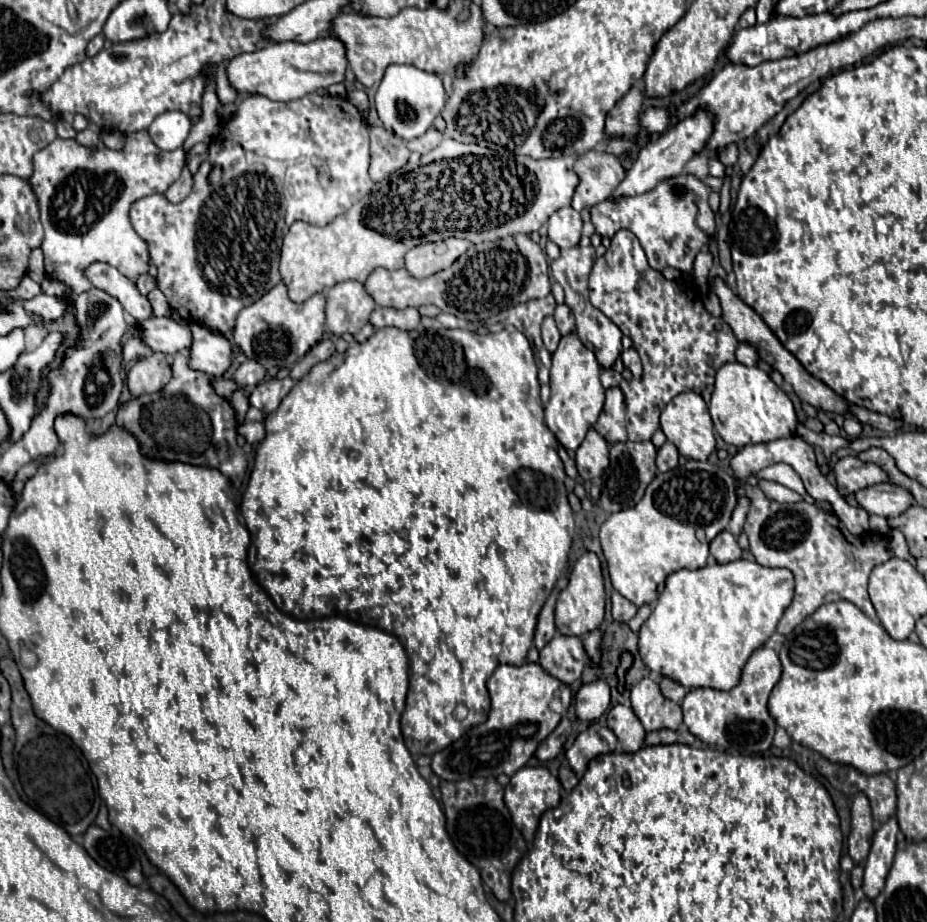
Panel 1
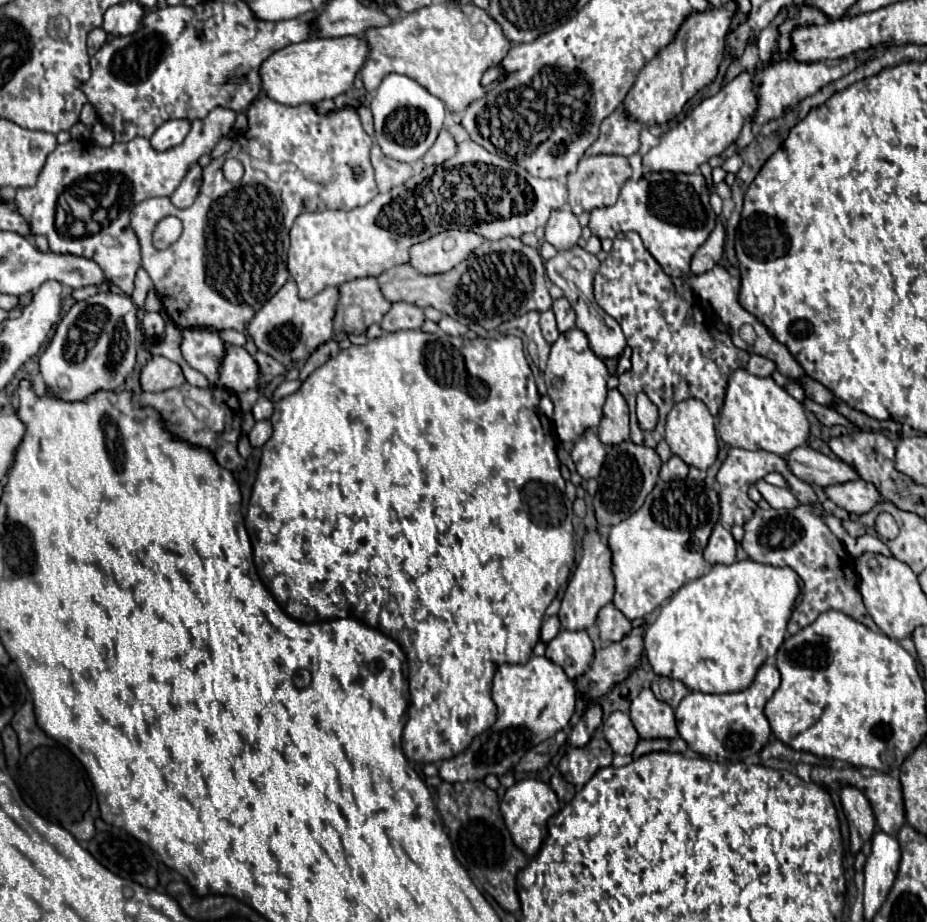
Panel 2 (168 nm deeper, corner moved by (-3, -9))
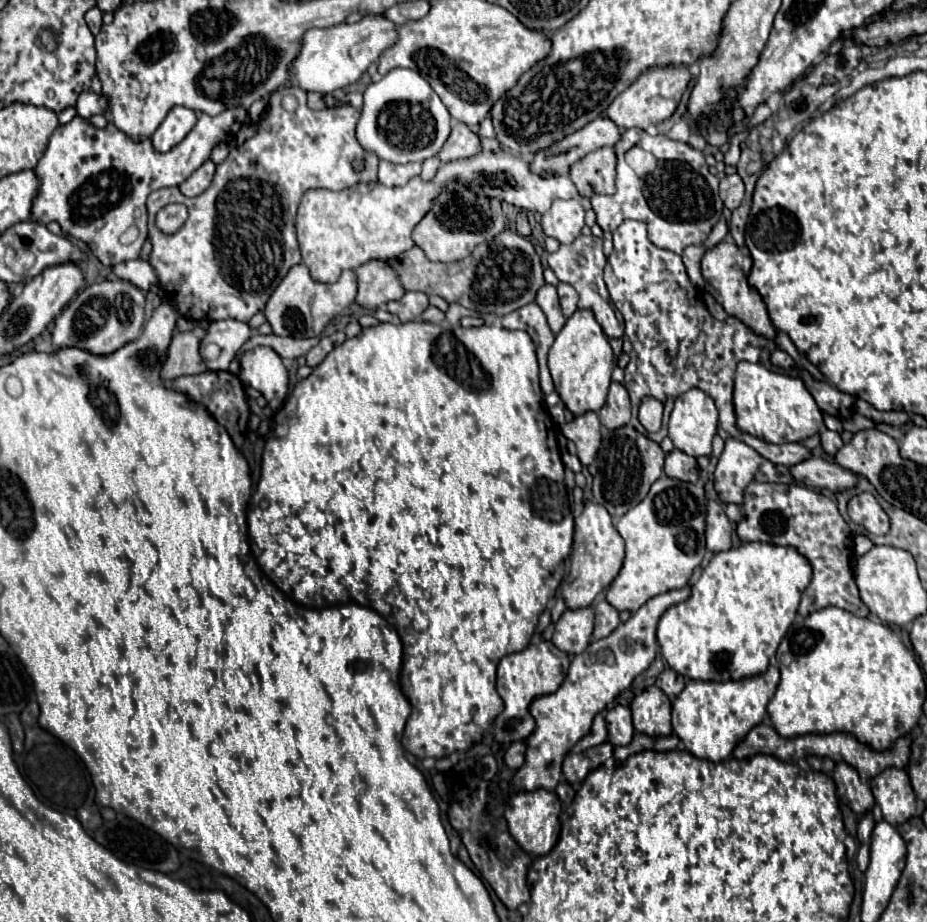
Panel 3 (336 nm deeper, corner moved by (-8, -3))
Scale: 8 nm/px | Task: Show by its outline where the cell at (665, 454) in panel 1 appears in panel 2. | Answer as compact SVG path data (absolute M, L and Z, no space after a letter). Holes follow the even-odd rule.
M672 455L672 457L662 465L662 469L660 469L660 479L662 479L662 481L686 479L686 475L688 475L688 465L686 465L680 457L676 457L676 455Z

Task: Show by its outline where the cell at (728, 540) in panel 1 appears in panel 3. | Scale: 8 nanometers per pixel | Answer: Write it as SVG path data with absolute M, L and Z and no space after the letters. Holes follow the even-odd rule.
M707 501L705 515L705 539L707 549L713 553L727 551L731 547L731 521L725 515L725 507L719 501Z

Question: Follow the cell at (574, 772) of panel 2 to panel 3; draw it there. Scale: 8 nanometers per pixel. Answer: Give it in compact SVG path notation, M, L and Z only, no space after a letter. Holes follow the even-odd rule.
M611 743L591 747L583 753L569 753L563 761L563 777L571 785L579 785L579 783L585 781L589 771L603 765L611 757L613 757L613 745Z

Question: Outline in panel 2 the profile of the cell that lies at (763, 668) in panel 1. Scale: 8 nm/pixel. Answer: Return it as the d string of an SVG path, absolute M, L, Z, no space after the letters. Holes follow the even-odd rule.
M764 663L756 673L754 683L746 691L726 695L690 693L676 709L678 733L688 743L688 747L702 757L740 763L746 757L758 755L768 745L772 733L764 715L764 705L774 695L776 687L780 687L780 671L774 665Z

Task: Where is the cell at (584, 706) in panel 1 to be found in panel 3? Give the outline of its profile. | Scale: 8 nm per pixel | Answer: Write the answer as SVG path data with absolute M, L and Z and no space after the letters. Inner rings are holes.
M597 715L597 717L593 719L591 733L589 733L589 735L585 735L585 737L583 737L575 747L573 747L573 751L581 753L581 751L585 751L585 749L589 749L589 747L595 747L595 745L601 745L601 743L605 743L605 741L607 741L605 719L603 719L603 715Z

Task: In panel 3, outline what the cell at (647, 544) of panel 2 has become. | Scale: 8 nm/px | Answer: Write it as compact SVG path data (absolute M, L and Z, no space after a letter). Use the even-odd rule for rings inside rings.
M661 475L649 489L647 497L637 503L629 513L625 513L619 523L617 531L625 539L625 561L619 571L619 575L611 581L607 587L607 601L613 605L617 611L637 611L641 605L645 605L651 597L667 593L671 589L681 589L685 587L695 569L701 565L705 557L705 491L701 483L683 483L677 479L669 479L667 475Z

